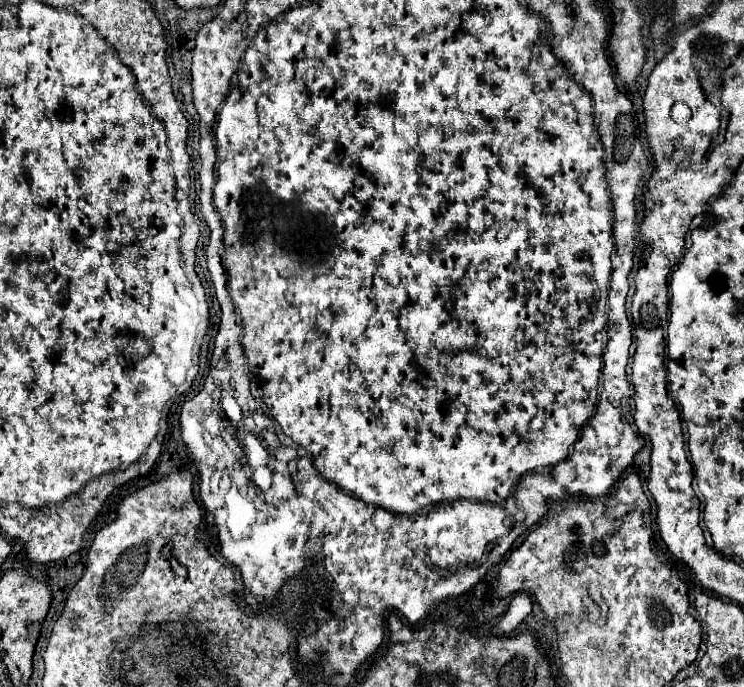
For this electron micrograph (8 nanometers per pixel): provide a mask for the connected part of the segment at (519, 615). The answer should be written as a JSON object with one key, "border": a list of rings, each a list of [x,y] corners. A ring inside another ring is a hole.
{"border":[[[518,593],[518,595],[512,599],[512,603],[510,603],[508,611],[504,613],[504,617],[500,619],[500,633],[504,633],[504,635],[512,633],[512,631],[528,617],[530,611],[532,611],[530,597],[528,597],[526,593]]]}

